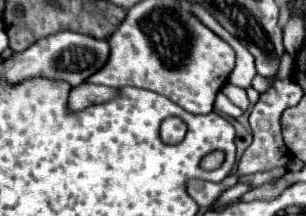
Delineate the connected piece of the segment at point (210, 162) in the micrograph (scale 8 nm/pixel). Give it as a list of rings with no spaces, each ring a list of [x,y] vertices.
[[[214,151],[206,155],[201,160],[201,167],[205,170],[214,170],[218,168],[224,161],[225,154],[222,151]]]

